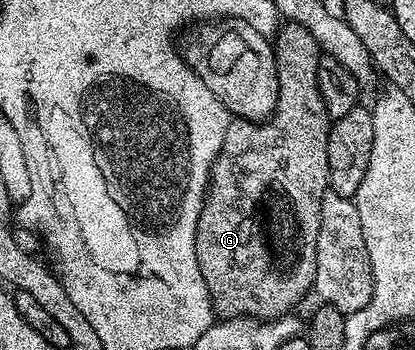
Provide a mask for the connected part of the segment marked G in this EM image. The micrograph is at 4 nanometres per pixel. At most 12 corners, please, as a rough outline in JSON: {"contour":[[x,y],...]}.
{"contour":[[274,33],[278,103],[229,120],[196,254],[221,318],[316,283],[320,44]]}

